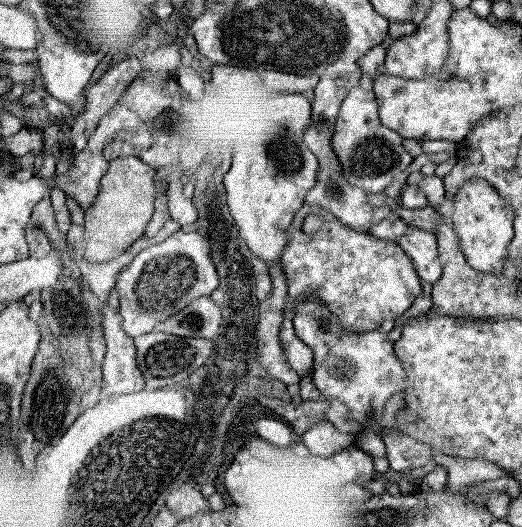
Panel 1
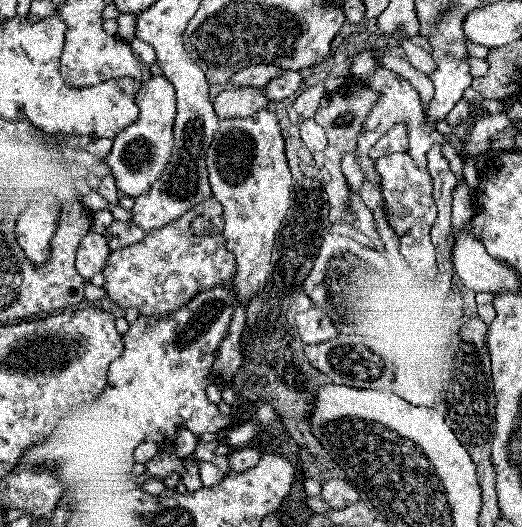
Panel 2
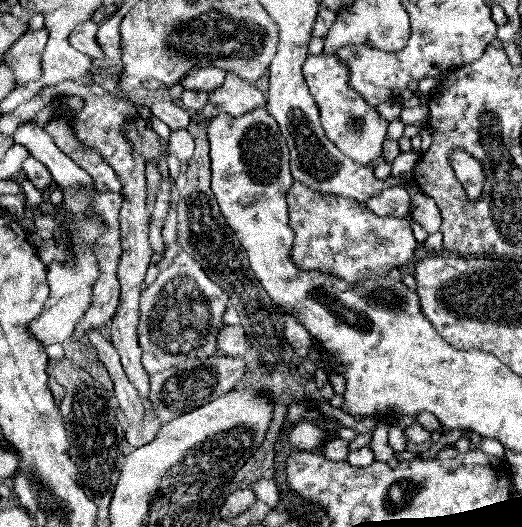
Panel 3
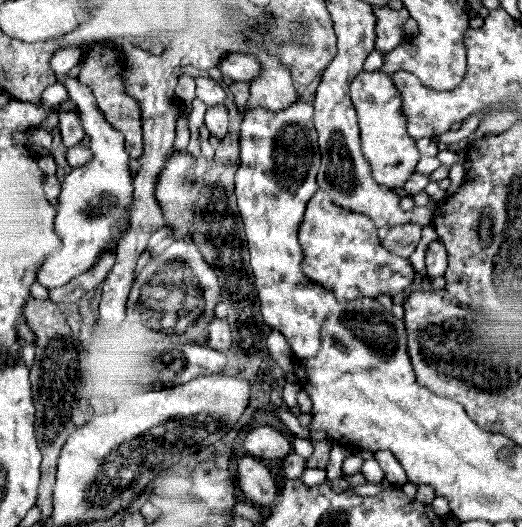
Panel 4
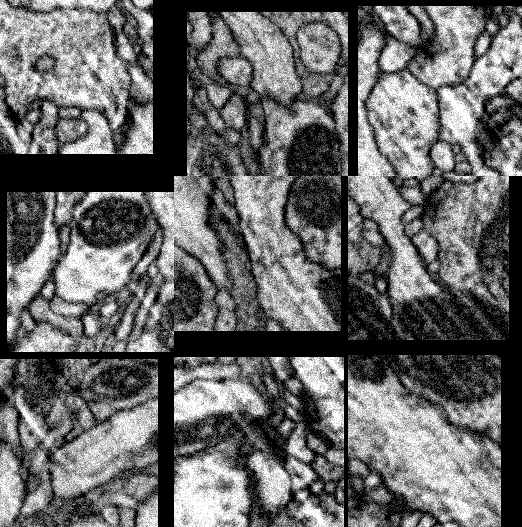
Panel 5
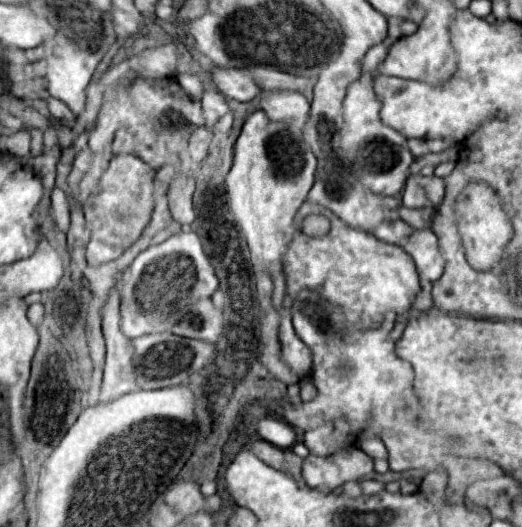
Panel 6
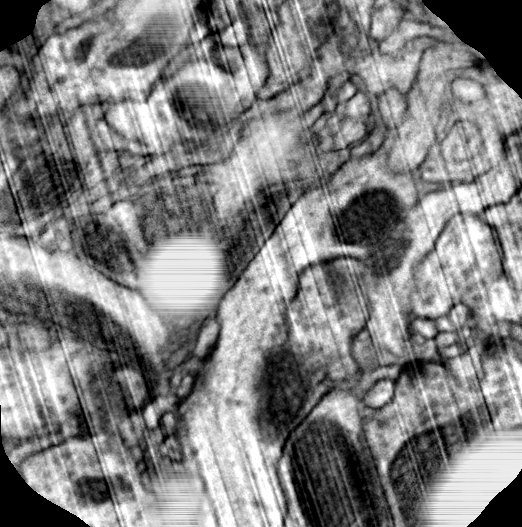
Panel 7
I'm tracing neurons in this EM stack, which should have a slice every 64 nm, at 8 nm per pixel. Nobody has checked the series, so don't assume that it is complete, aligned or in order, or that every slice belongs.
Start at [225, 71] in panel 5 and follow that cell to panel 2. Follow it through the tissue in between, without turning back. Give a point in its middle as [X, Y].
[256, 77]

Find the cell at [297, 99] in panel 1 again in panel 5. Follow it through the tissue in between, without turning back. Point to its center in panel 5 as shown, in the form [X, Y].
[275, 77]

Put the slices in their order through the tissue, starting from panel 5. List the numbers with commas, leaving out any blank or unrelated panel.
5, 7, 4, 3, 2, 6, 1

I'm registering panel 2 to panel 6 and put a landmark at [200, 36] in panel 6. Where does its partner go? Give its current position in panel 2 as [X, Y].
[321, 36]

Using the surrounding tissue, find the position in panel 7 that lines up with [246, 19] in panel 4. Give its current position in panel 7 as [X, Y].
[435, 91]

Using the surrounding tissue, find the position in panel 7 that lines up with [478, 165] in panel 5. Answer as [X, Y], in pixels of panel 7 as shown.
[476, 351]

